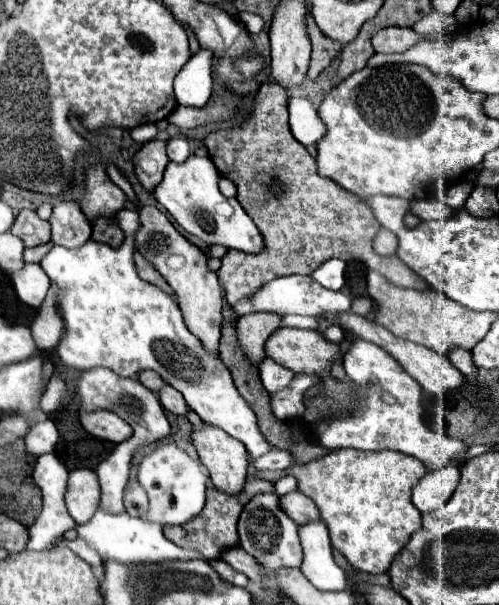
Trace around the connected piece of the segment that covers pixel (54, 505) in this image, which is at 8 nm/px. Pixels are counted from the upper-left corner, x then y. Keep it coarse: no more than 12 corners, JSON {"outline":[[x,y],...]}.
{"outline":[[42,454],[34,482],[44,506],[28,528],[28,550],[48,550],[74,520],[64,504],[68,470]]}

